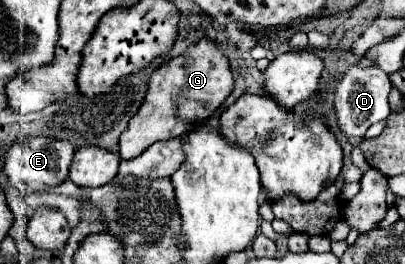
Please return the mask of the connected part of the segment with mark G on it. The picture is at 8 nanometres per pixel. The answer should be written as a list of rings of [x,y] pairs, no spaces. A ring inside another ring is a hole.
[[[200,38],[186,48],[182,56],[176,56],[158,66],[148,80],[146,98],[130,120],[128,128],[120,136],[120,158],[130,160],[142,154],[150,144],[158,140],[170,140],[182,136],[186,122],[198,122],[198,118],[210,118],[218,106],[228,98],[234,86],[234,74],[222,48],[210,38]]]

